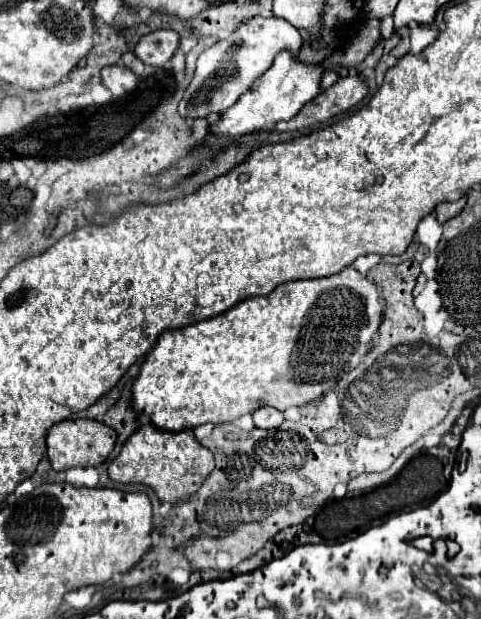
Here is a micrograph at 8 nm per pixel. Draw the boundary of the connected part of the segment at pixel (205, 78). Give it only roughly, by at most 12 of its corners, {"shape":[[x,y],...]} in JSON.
{"shape":[[254,16],[198,56],[184,118],[224,112],[298,28]]}

